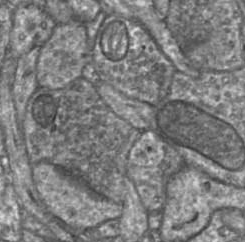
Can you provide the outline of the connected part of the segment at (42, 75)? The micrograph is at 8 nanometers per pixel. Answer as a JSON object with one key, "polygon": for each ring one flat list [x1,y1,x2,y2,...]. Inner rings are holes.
{"polygon":[[75,19,69,23,57,24,50,38,41,46,36,64,36,79,39,87,62,89,82,76,84,67,92,61,87,41,85,23]]}

